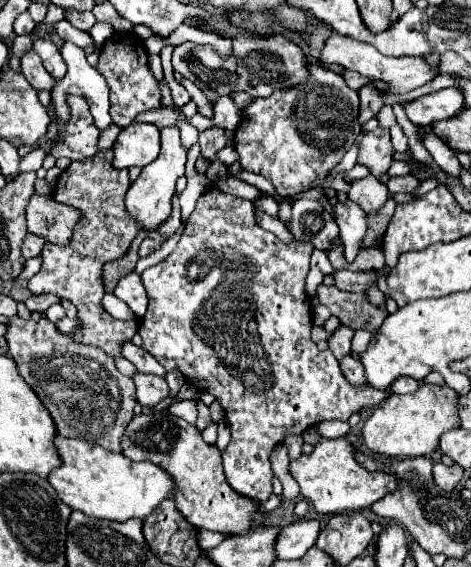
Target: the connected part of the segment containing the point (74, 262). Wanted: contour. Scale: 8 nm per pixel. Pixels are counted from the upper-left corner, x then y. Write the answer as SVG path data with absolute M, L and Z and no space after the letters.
M113 147L99 151L89 161L71 163L69 169L61 173L53 199L83 211L83 221L75 227L71 245L59 247L47 243L43 247L43 265L39 273L29 279L31 293L53 293L61 299L69 299L77 307L79 325L75 329L73 341L79 341L83 345L95 345L113 359L121 357L123 343L131 341L131 337L137 333L135 321L119 321L111 317L101 305L101 299L105 295L101 283L101 267L107 261L119 259L129 249L133 237L141 231L141 227L135 223L137 219L131 217L125 207L125 193L129 185L129 171L113 167Z

